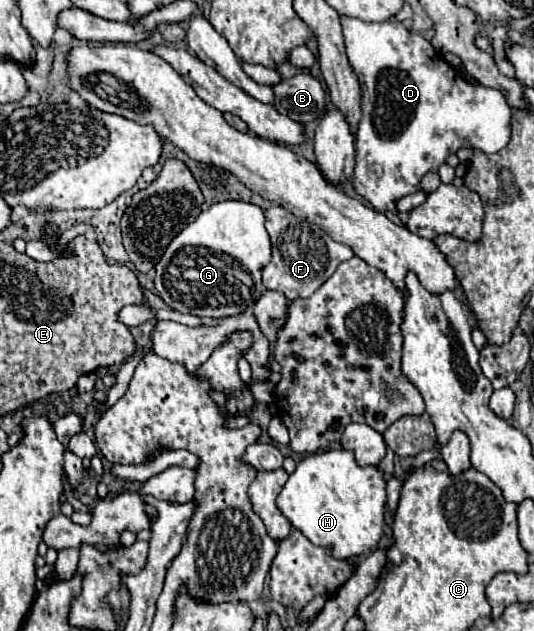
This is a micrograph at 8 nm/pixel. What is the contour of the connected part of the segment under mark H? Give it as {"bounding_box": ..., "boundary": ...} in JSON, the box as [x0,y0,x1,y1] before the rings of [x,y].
{"bounding_box":[277,450,385,558],"boundary":[[[327,450],[309,454],[297,462],[295,472],[289,476],[285,486],[277,496],[277,506],[289,518],[289,522],[301,530],[313,544],[331,546],[335,558],[357,558],[369,550],[377,548],[385,524],[385,478],[379,466],[357,466],[355,454],[351,450]]]}

